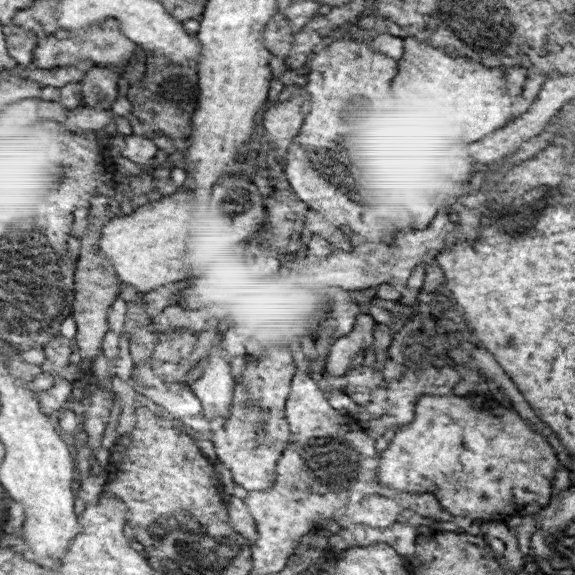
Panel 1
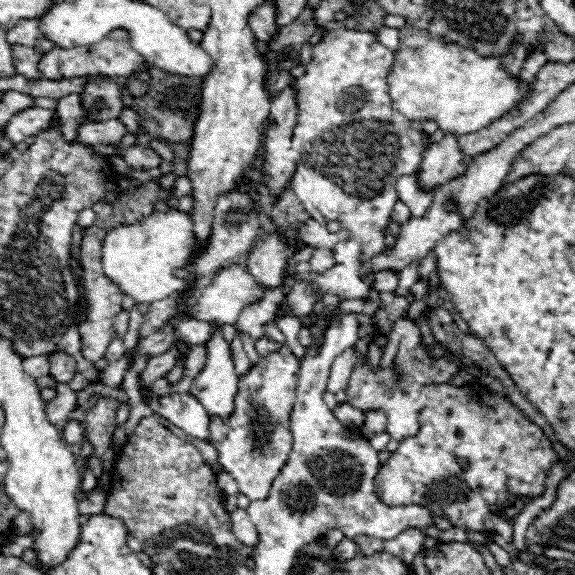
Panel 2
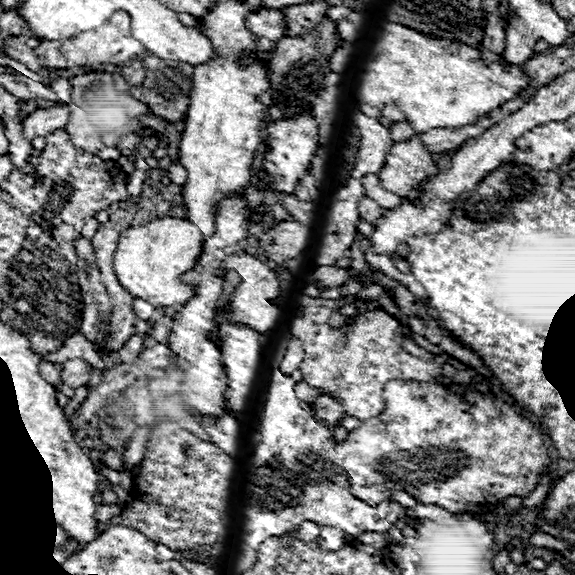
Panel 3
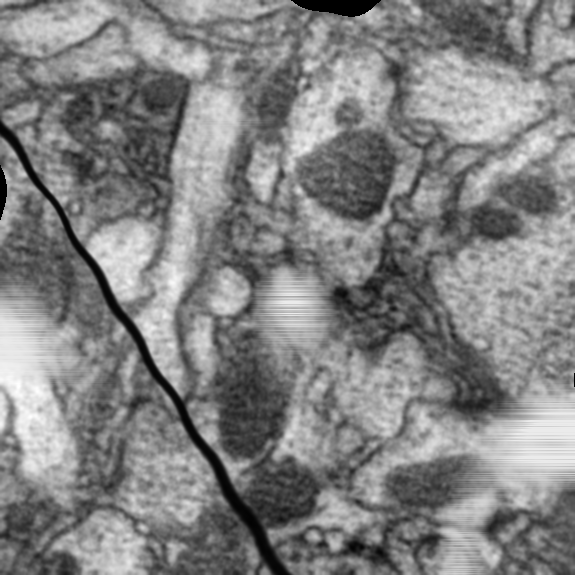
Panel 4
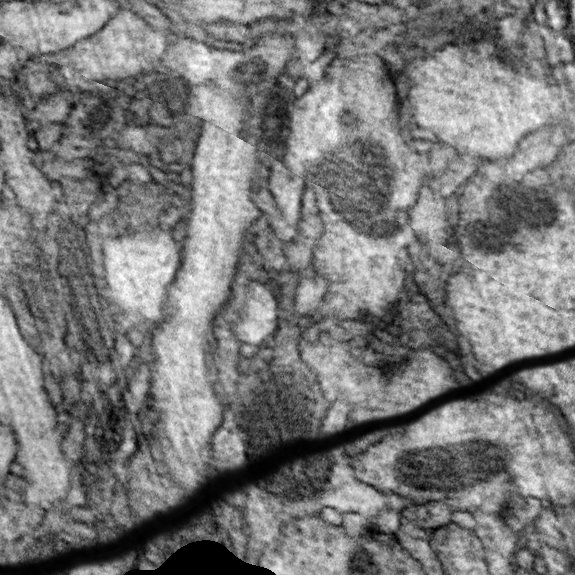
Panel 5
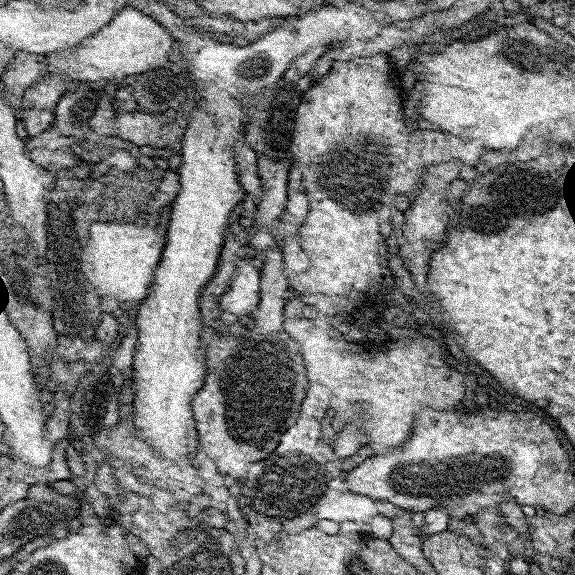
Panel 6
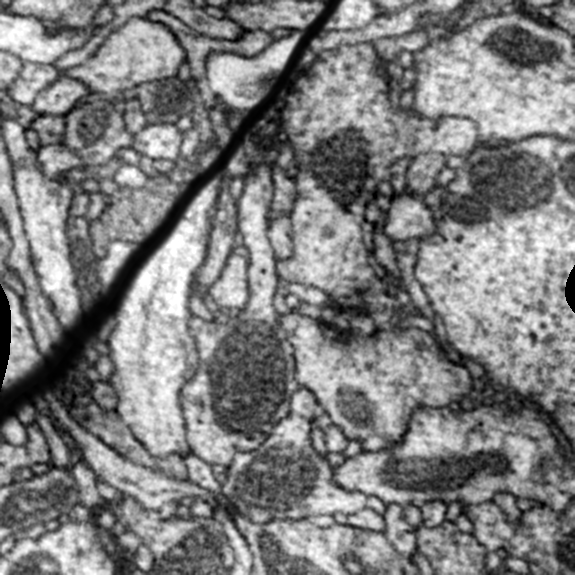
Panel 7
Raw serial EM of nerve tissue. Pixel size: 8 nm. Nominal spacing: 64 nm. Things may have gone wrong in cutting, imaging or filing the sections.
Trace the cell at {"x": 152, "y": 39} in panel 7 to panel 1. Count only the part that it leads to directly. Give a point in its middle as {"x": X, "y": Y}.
{"x": 106, "y": 44}

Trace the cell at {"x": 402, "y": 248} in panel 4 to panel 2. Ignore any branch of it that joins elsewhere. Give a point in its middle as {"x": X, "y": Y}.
{"x": 400, "y": 214}

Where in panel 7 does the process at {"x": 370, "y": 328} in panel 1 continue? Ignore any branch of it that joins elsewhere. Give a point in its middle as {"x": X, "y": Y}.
{"x": 303, "y": 403}

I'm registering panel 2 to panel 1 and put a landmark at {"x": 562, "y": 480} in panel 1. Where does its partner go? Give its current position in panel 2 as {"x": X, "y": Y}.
{"x": 557, "y": 470}

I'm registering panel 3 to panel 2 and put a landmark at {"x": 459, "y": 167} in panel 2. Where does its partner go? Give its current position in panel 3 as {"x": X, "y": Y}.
{"x": 434, "y": 162}

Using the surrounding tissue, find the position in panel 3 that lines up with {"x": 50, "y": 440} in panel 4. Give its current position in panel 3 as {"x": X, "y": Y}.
{"x": 58, "y": 459}

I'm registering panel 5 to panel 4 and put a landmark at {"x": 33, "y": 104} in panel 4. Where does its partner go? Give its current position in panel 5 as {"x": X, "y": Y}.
{"x": 57, "y": 106}

